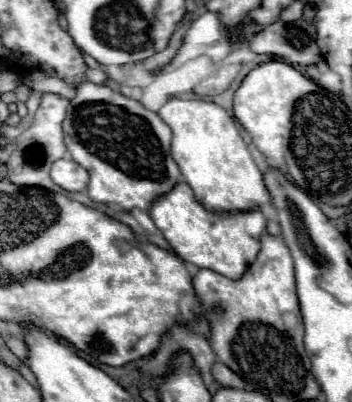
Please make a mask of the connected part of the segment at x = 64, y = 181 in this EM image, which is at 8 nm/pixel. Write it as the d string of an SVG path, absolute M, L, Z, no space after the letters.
M58 160L50 170L52 180L66 192L82 192L88 186L88 174L74 160Z

